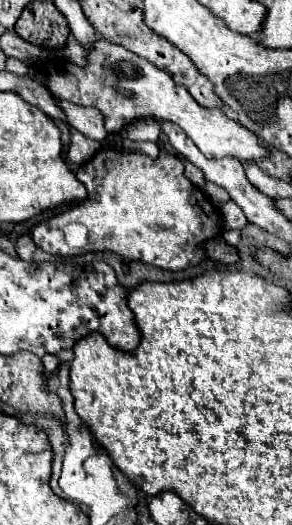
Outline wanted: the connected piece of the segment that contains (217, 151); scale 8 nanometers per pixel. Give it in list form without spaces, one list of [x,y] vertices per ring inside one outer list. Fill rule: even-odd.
[[[104,38],[84,46],[84,52],[86,66],[80,68],[74,62],[54,64],[54,76],[44,76],[44,84],[60,100],[98,108],[106,118],[106,130],[110,134],[122,132],[134,120],[152,118],[178,124],[208,158],[234,156],[238,160],[256,160],[266,154],[260,140],[252,132],[248,132],[236,120],[228,118],[222,110],[208,110],[198,106],[188,90],[178,86],[164,70],[156,68],[138,54]],[[120,90],[130,92],[132,96],[124,96]]]

